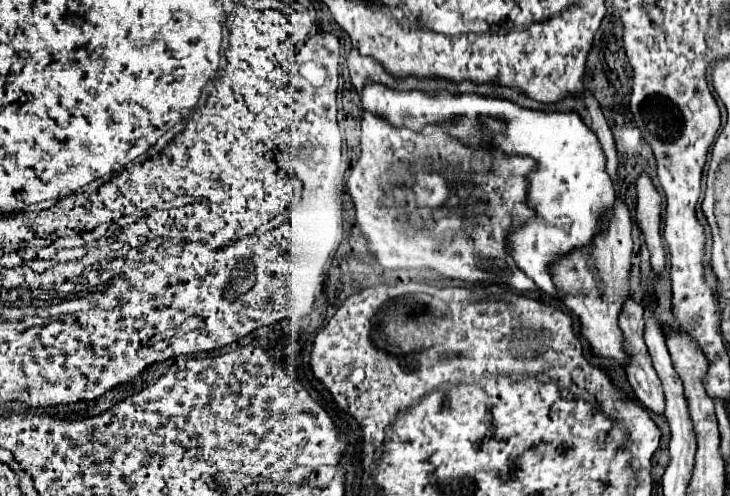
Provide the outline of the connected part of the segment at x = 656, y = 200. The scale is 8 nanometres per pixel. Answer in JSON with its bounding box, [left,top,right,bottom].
[636,173,666,273]

